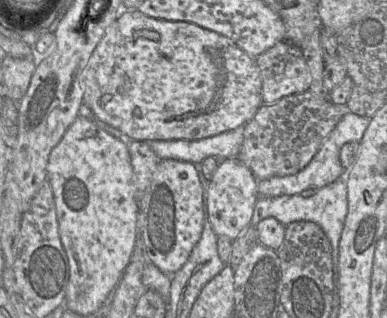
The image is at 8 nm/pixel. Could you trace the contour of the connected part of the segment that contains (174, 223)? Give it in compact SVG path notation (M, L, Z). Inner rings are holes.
M161 159L146 188L138 210L147 255L163 273L173 275L188 260L204 226L203 189L194 163Z

